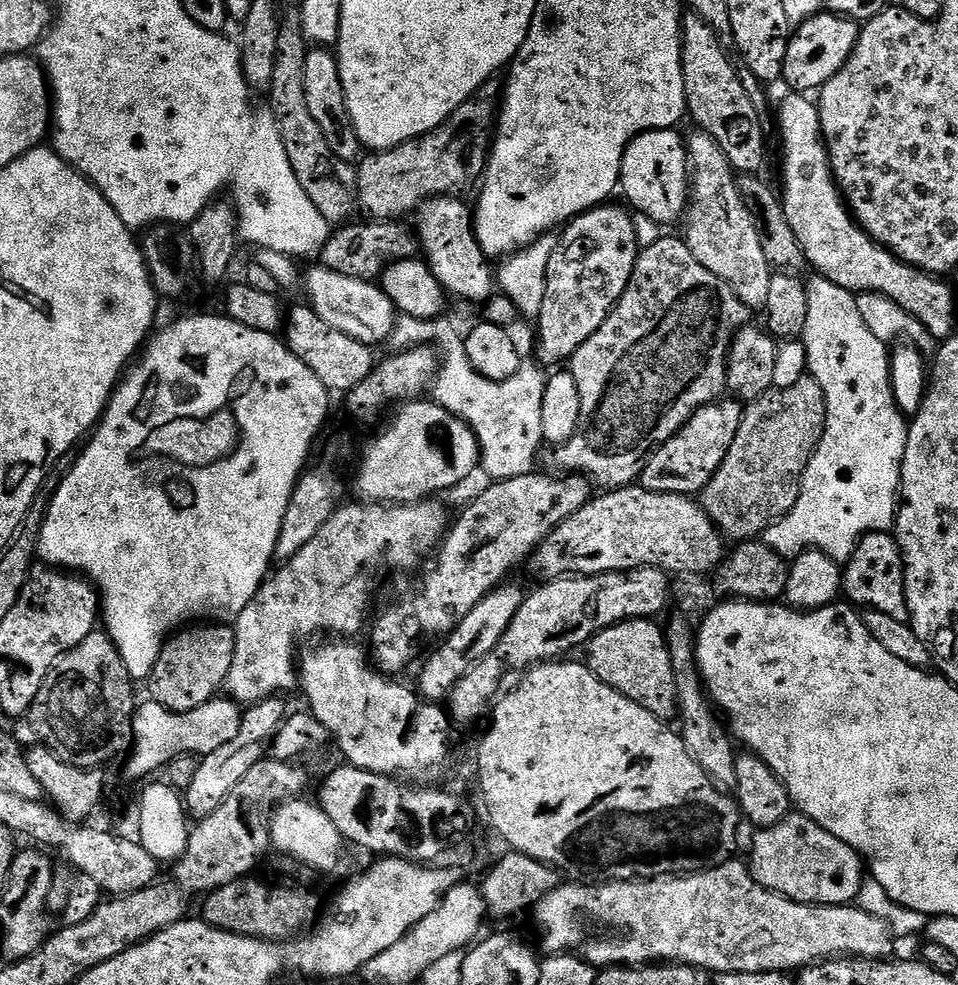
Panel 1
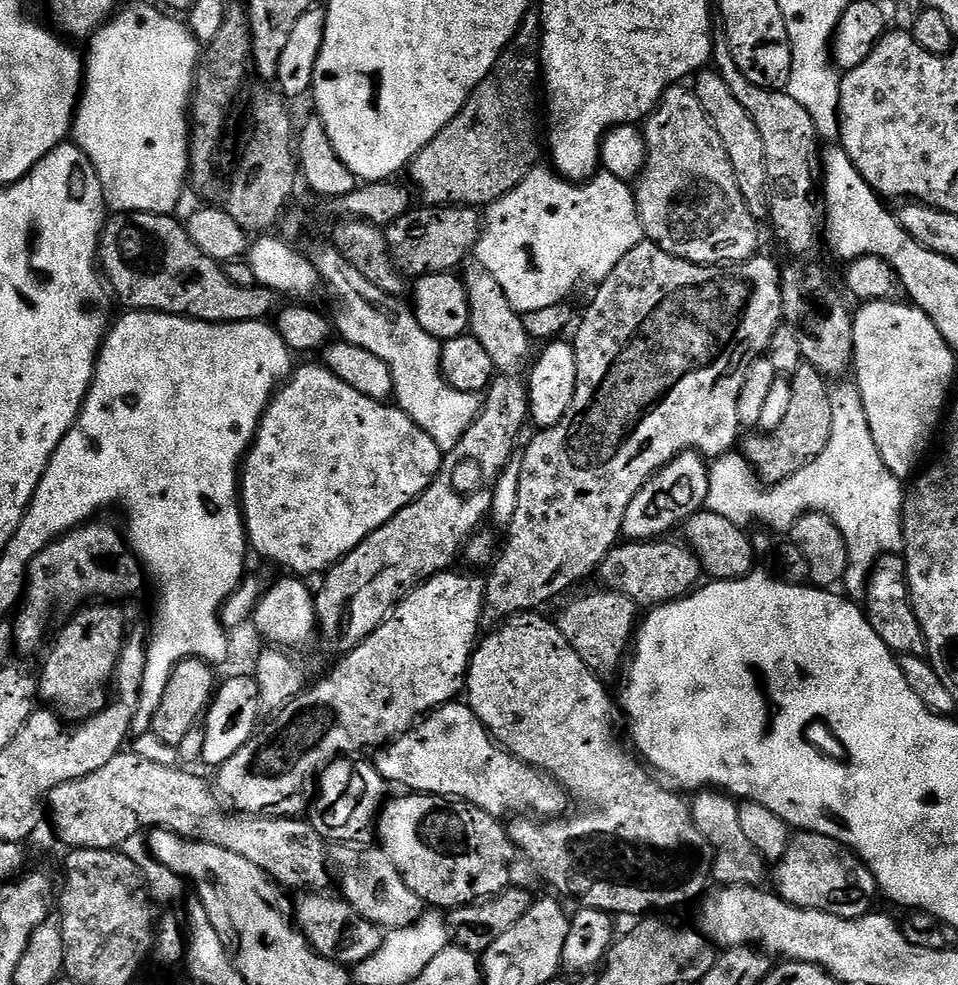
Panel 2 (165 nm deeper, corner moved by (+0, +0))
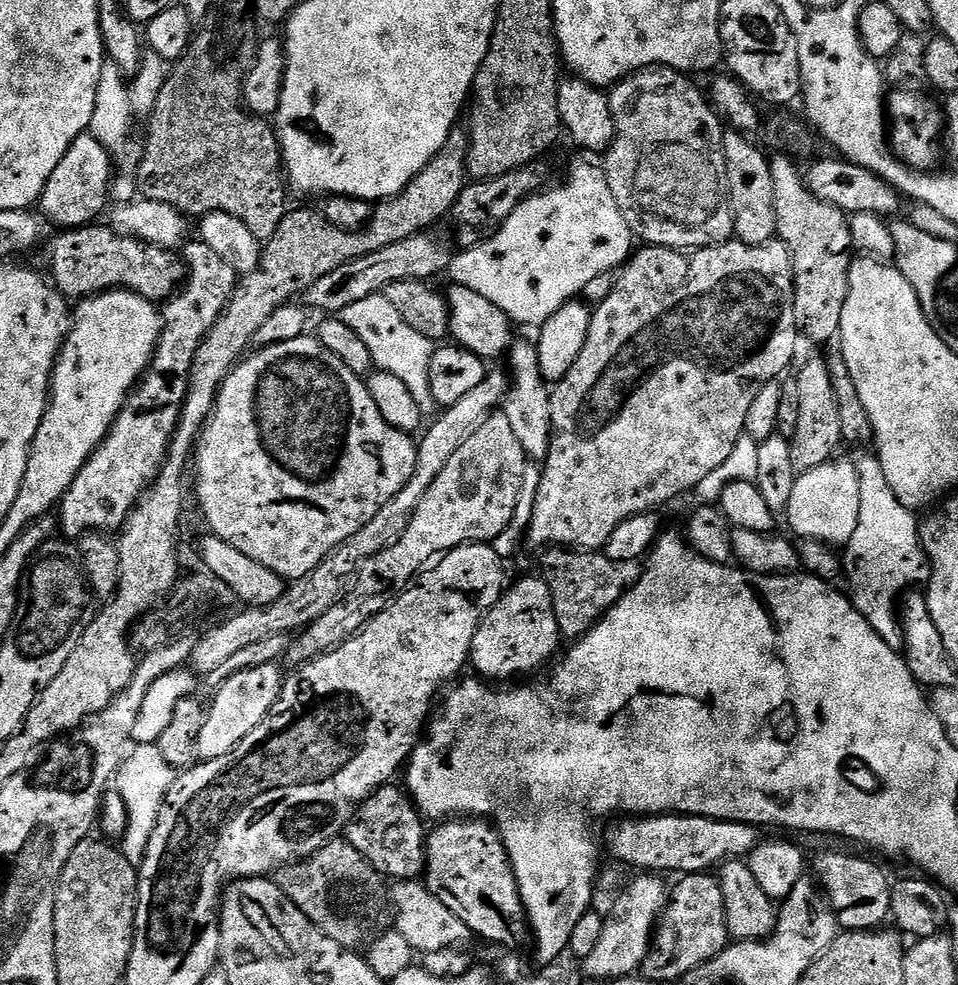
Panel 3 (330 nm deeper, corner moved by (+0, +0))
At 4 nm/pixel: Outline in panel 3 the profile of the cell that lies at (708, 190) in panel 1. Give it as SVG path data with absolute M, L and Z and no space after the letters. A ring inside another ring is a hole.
M646 68L643 72L634 72L631 76L618 84L612 85L607 93L610 102L610 110L614 114L614 126L616 137L609 146L608 151L603 153L602 167L606 174L606 182L610 182L610 194L614 194L614 202L622 210L622 218L630 226L633 237L637 241L648 246L658 248L674 248L677 250L695 250L697 248L713 248L715 244L726 244L734 236L734 222L736 215L732 209L732 199L728 193L728 180L726 179L726 154L724 153L725 125L715 108L712 107L709 97L704 96L696 89L696 84L691 75L676 72L672 68Z

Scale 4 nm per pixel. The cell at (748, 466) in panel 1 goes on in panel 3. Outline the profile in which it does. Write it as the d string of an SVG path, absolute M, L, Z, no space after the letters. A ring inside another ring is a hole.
M823 359L806 361L800 368L798 379L798 430L790 442L790 458L797 474L827 464L837 455L836 447L842 444L842 422L838 422L838 402L834 398L834 382L830 382L827 363Z

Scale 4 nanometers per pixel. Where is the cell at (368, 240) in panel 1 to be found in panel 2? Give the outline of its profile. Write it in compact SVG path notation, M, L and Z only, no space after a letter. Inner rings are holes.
M416 206L402 218L398 218L393 224L387 225L386 235L392 250L392 261L396 269L403 272L405 277L419 278L430 274L442 274L443 272L455 273L456 267L464 259L471 257L476 250L476 244L480 241L482 231L482 216L475 208L463 206Z

